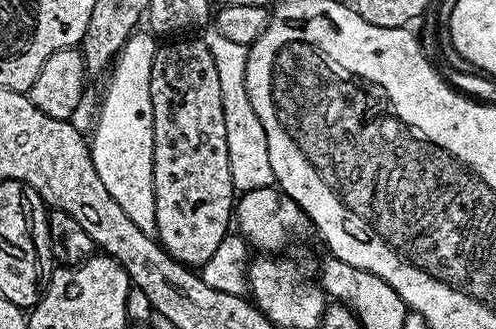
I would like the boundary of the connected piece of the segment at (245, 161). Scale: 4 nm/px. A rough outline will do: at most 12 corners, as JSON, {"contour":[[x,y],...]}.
{"contour":[[204,41],[224,101],[235,192],[273,188],[264,125],[248,101],[248,48]]}

